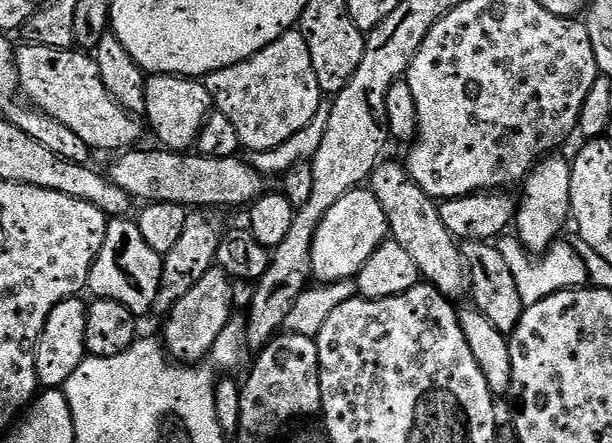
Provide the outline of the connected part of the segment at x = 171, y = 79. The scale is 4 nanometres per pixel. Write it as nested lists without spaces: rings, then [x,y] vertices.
[[[148,75],[145,85],[146,123],[152,126],[161,148],[191,152],[202,125],[214,110],[207,82],[187,75]]]

